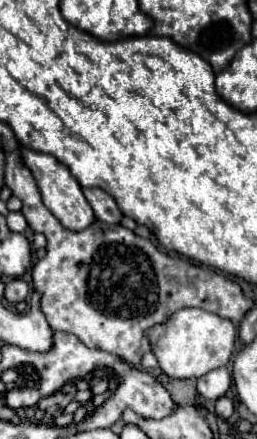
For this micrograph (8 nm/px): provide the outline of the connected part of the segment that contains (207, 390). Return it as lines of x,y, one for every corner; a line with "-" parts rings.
226,367
214,369
214,371
210,371
198,379
198,393
204,399
216,401
216,399
226,395
226,391
230,389
230,383
232,383
232,379
230,379
230,373

